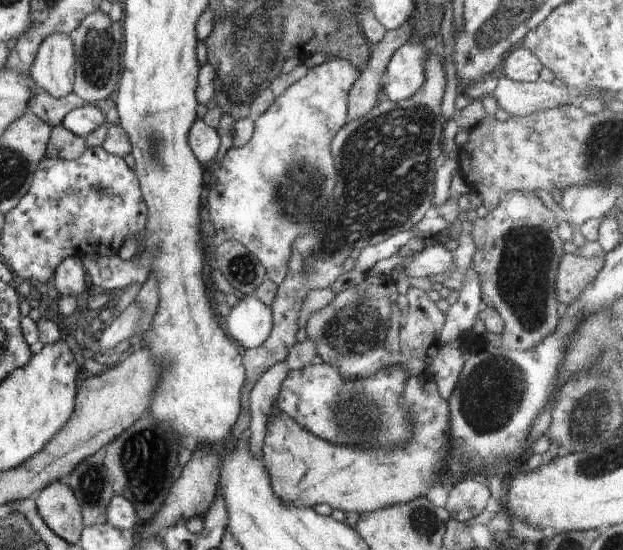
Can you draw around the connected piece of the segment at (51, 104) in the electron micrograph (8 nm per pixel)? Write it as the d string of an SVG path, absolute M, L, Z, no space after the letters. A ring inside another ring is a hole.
M33 90L35 92L34 98L29 103L29 110L40 120L47 122L51 127L63 124L63 118L71 111L83 107L85 100L72 92L68 96L56 98L50 96L46 91Z

